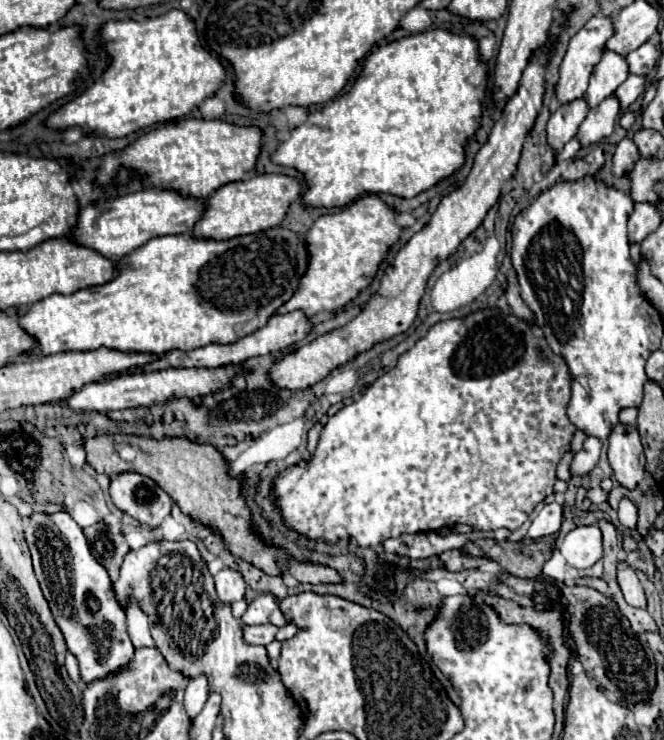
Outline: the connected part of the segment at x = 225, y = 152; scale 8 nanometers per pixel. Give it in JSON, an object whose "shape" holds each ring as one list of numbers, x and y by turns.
{"shape":[[187,118,169,122,153,132,143,134,121,156,105,156,97,170,97,184,109,188,119,166,127,166,143,176,153,186,181,190,187,196,209,198,221,186,239,182,257,168,257,158,263,146,263,130,257,126,237,126,213,118]]}

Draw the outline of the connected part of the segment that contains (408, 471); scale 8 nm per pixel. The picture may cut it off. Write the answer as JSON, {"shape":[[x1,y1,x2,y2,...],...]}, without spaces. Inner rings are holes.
{"shape":[[485,308,465,318,439,322,411,350,401,354,397,366,377,378,359,400,341,408,335,416,329,418,329,422,323,426,317,452,307,464,297,464,277,476,273,484,273,494,277,496,281,514,285,522,299,534,305,534,309,538,321,538,325,542,355,540,363,548,383,544,387,538,405,532,429,532,439,528,451,528,455,524,467,524,475,530,507,528,513,532,529,518,539,502,553,494,553,484,557,480,555,468,563,454,571,450,571,438,577,430,565,414,567,402,571,398,571,382,573,376,565,358,555,354,545,338,535,336,529,322,525,322,523,318,505,314,499,308]]}

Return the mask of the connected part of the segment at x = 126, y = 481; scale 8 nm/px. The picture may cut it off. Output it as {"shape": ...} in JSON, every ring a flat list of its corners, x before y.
{"shape":[[121,472,111,478,109,494,123,514,143,526,159,526,173,506,173,500,159,484,137,472]]}

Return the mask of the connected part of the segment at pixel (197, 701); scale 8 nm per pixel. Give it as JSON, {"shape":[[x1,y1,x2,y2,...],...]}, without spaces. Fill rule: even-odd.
{"shape":[[201,674,201,676,189,678,189,684,185,688,185,700,183,700,183,704,185,704,185,710,187,710,187,714,191,718,195,718,201,712,207,696,209,696,207,676]]}

